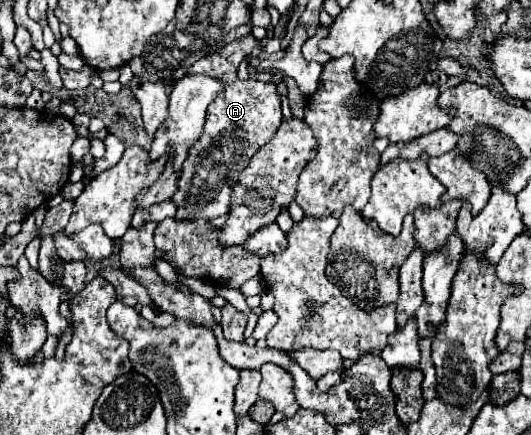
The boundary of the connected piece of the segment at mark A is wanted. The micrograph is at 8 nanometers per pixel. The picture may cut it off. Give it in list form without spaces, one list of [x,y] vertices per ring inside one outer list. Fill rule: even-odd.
[[[253,35],[241,37],[229,43],[215,55],[205,57],[205,61],[197,61],[191,65],[189,73],[205,73],[211,77],[219,77],[225,89],[211,101],[207,109],[207,121],[201,137],[193,143],[189,157],[183,163],[179,187],[171,201],[177,205],[175,221],[197,221],[207,219],[213,221],[229,211],[229,193],[237,185],[237,175],[245,169],[247,159],[251,159],[277,131],[281,125],[281,101],[277,99],[273,83],[261,83],[253,79],[239,79],[237,67],[239,63],[260,45]]]

